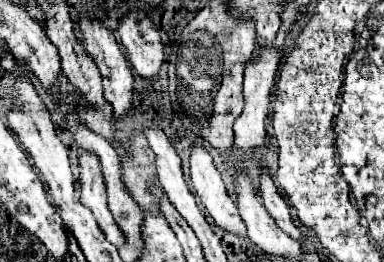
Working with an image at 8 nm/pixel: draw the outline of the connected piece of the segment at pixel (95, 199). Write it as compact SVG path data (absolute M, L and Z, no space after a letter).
M80 150L78 160L80 160L80 184L82 184L80 202L92 210L92 214L98 220L100 228L104 230L106 238L114 246L122 246L124 232L118 228L118 224L114 222L114 218L106 206L106 188L104 188L104 180L100 174L98 156Z

